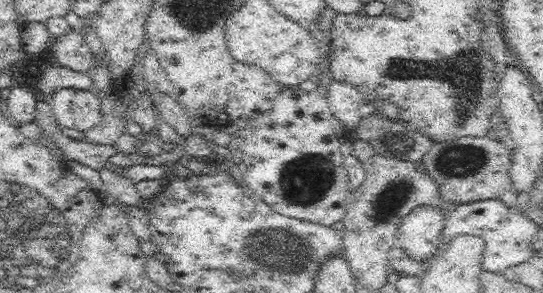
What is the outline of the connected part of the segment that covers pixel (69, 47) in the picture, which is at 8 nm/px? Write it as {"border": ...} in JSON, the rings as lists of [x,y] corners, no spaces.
{"border":[[[71,29],[67,35],[53,38],[51,47],[61,66],[87,73],[100,61],[85,42],[85,37]]]}

